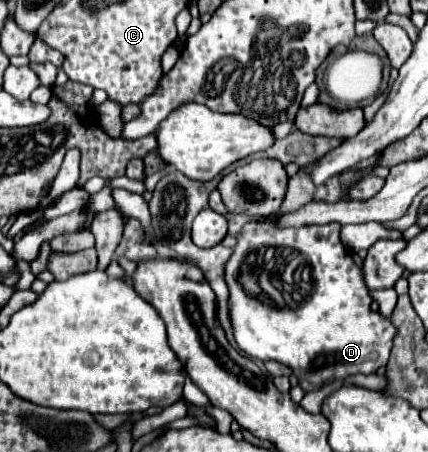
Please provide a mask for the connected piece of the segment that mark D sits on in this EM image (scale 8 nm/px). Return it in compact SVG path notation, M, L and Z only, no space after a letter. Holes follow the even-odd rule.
M327 224L327 226L307 226L307 228L275 228L275 226L247 226L247 230L243 230L243 234L237 240L237 246L233 250L231 260L225 266L225 280L229 286L229 312L231 312L231 322L233 322L233 330L235 330L235 340L239 344L239 348L257 360L275 360L281 362L285 366L289 366L293 370L293 374L299 380L299 386L305 392L313 392L319 390L323 384L333 382L333 380L345 380L351 374L375 374L379 368L383 368L391 356L391 348L393 348L393 338L397 336L395 326L391 324L391 318L385 318L381 312L373 312L371 310L371 302L373 298L369 296L367 288L363 286L363 274L361 268L353 262L351 258L351 250L347 250L341 244L339 238L339 224ZM285 274L291 276L291 280L285 280Z

